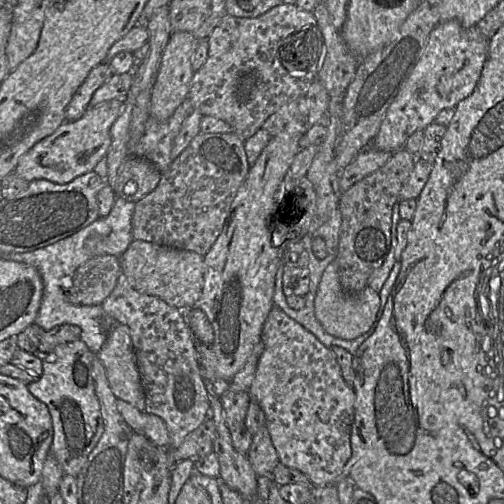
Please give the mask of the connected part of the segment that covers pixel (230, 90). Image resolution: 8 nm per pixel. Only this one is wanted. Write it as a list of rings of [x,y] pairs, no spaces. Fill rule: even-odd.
[[[282,3],[280,5],[277,5],[271,8],[269,11],[255,18],[235,17],[231,15],[226,15],[216,25],[212,33],[207,38],[209,48],[208,48],[208,57],[206,62],[202,67],[200,67],[197,71],[194,72],[188,93],[188,99],[191,102],[193,109],[199,111],[203,116],[214,116],[218,119],[226,121],[233,128],[234,130],[233,132],[244,141],[252,137],[263,126],[267,118],[270,115],[272,115],[274,112],[276,112],[280,107],[282,107],[283,105],[289,103],[290,101],[298,97],[305,96],[313,81],[317,79],[318,76],[317,74],[315,75],[315,72],[309,74],[309,72],[302,72],[303,69],[301,69],[300,71],[294,71],[293,68],[291,71],[288,70],[282,65],[282,63],[280,62],[277,56],[278,49],[284,43],[289,42],[292,36],[294,36],[296,32],[303,31],[303,28],[305,26],[316,25],[316,24],[317,21],[312,11],[302,10],[298,8],[295,4],[290,4],[290,3]]]

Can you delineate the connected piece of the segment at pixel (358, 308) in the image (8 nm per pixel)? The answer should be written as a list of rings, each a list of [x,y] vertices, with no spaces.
[[[336,261],[323,271],[314,307],[317,320],[328,334],[343,340],[353,340],[369,333],[378,319],[381,306],[379,293],[369,287],[355,294],[345,292],[340,283]]]

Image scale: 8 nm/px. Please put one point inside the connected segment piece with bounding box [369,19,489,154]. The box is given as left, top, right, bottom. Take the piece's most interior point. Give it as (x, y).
(450, 67)

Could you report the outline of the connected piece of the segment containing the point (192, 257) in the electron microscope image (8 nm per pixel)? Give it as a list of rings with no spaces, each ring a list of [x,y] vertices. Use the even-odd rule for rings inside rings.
[[[133,240],[120,257],[122,273],[139,293],[154,296],[179,310],[195,307],[204,285],[204,256]]]

